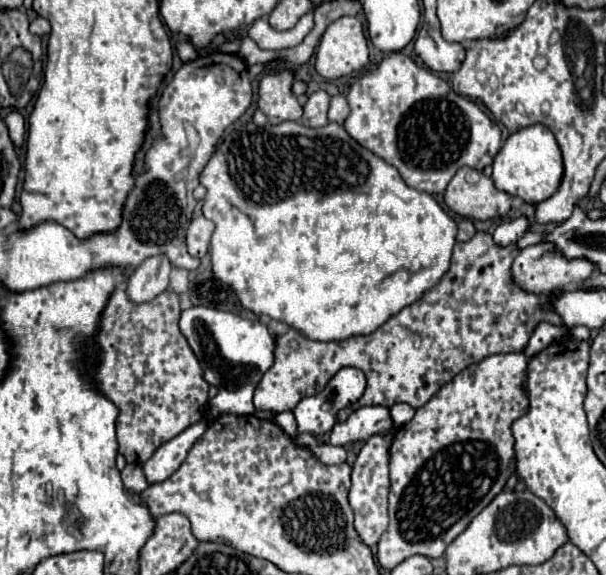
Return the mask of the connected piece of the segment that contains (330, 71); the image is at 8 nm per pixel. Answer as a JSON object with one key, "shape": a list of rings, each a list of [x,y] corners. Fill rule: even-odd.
{"shape":[[[341,17],[333,21],[317,47],[315,69],[325,79],[337,79],[363,69],[369,63],[367,37],[357,17]]]}

